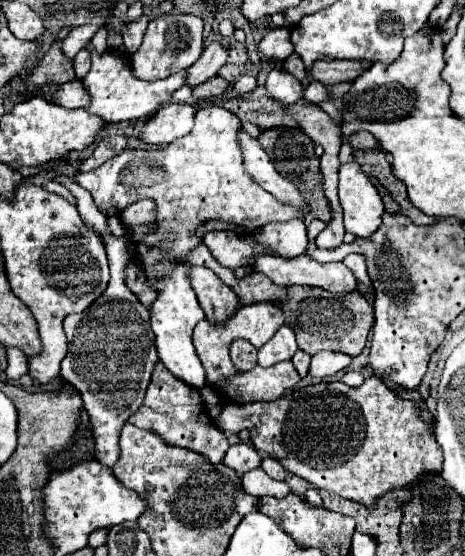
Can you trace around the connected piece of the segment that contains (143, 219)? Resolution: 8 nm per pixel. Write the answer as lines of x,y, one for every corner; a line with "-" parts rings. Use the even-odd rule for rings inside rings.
142,199
132,203
120,213
120,219
124,225
142,225
142,223
152,223
156,219
156,203
152,199

